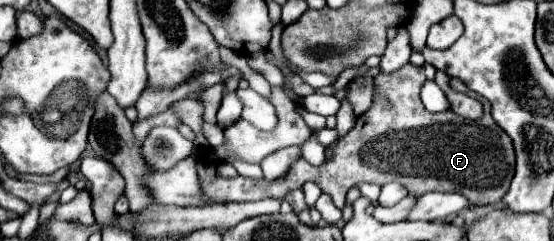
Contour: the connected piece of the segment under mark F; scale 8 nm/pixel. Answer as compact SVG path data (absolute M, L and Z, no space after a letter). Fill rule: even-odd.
M406 64L392 74L376 76L376 92L384 90L386 100L378 94L374 96L374 106L356 118L356 126L332 146L332 158L322 166L312 166L304 158L298 158L284 178L254 180L246 176L224 178L218 174L214 162L198 160L196 174L202 194L216 204L252 202L264 198L282 200L286 192L300 188L306 182L314 182L324 194L332 196L338 208L344 208L346 192L360 182L372 182L378 186L400 182L410 194L416 196L426 192L458 192L468 196L468 200L476 206L498 204L514 178L516 156L510 136L492 120L488 100L482 100L484 116L480 120L468 120L466 124L466 118L452 110L438 114L428 112L420 100L422 84L424 70L412 64Z

